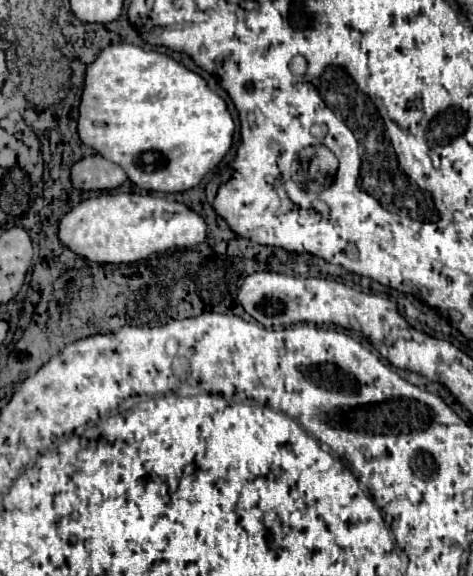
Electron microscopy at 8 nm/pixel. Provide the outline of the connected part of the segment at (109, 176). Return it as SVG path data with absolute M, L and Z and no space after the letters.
M90 155L72 167L72 183L78 189L106 191L116 189L126 181L126 173L120 165L104 159L102 155Z

